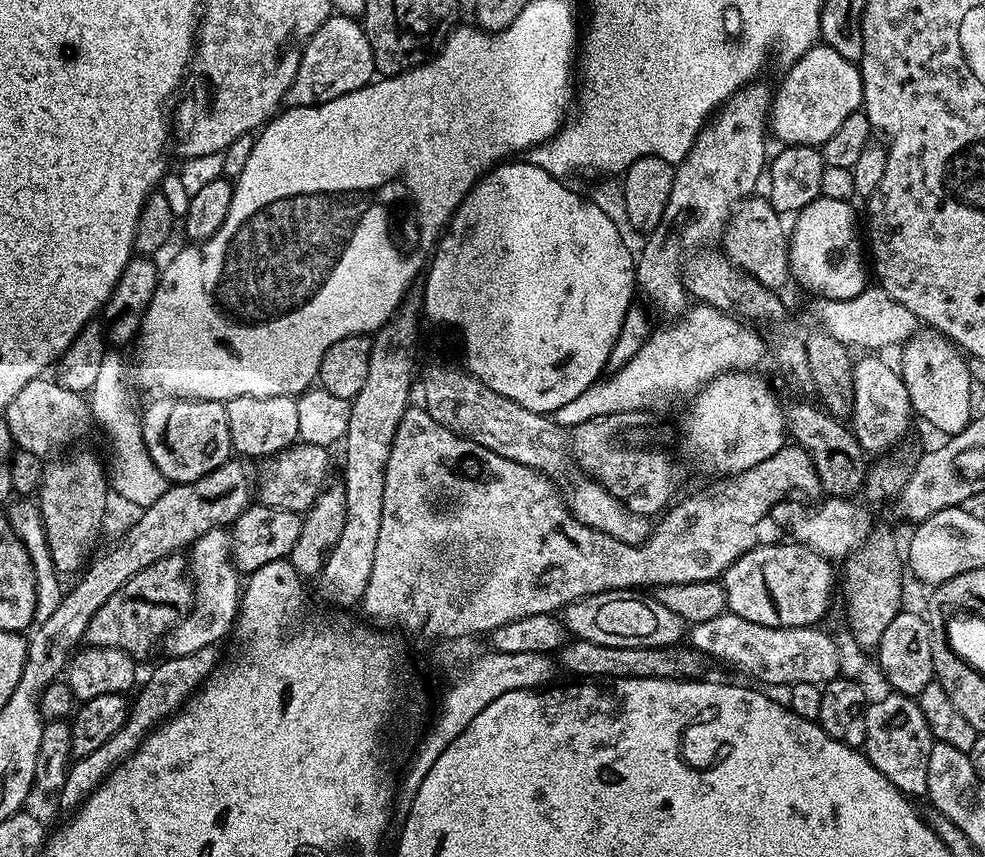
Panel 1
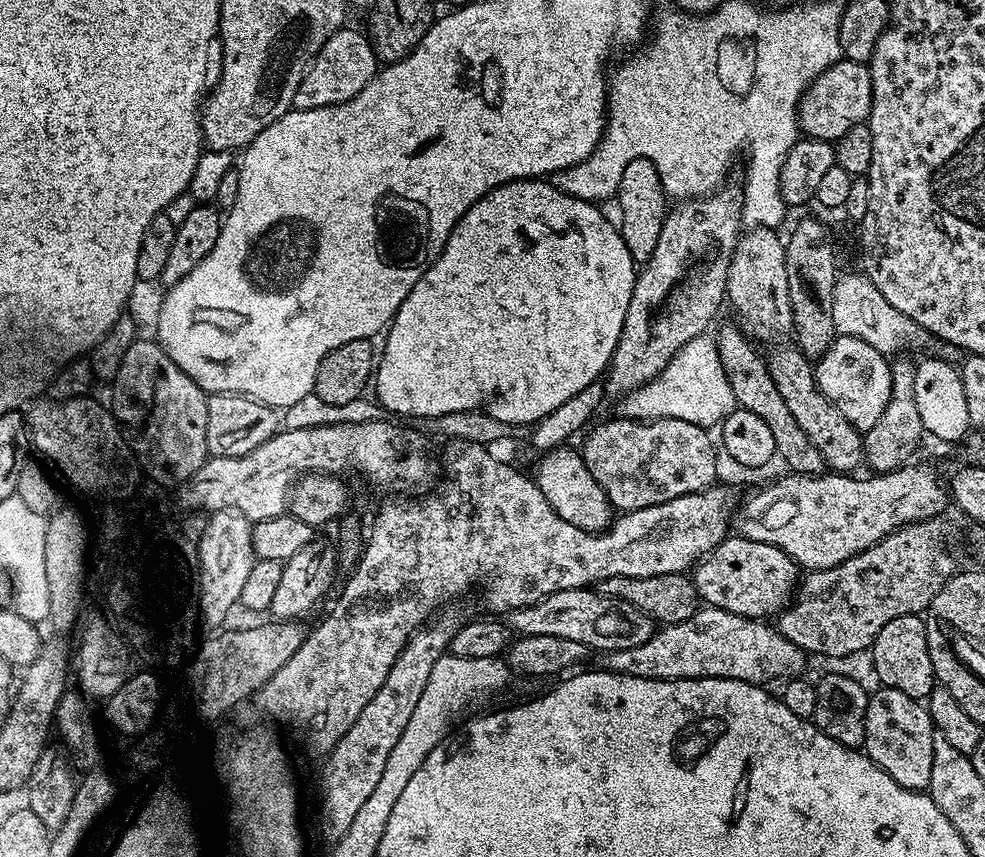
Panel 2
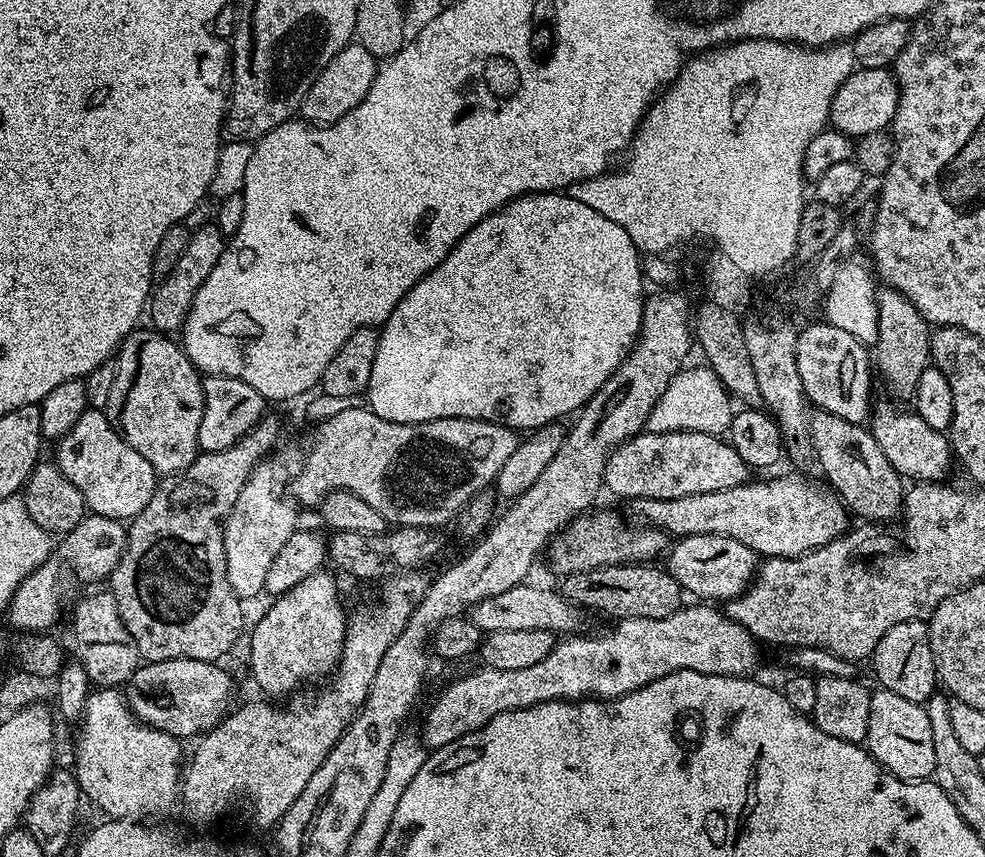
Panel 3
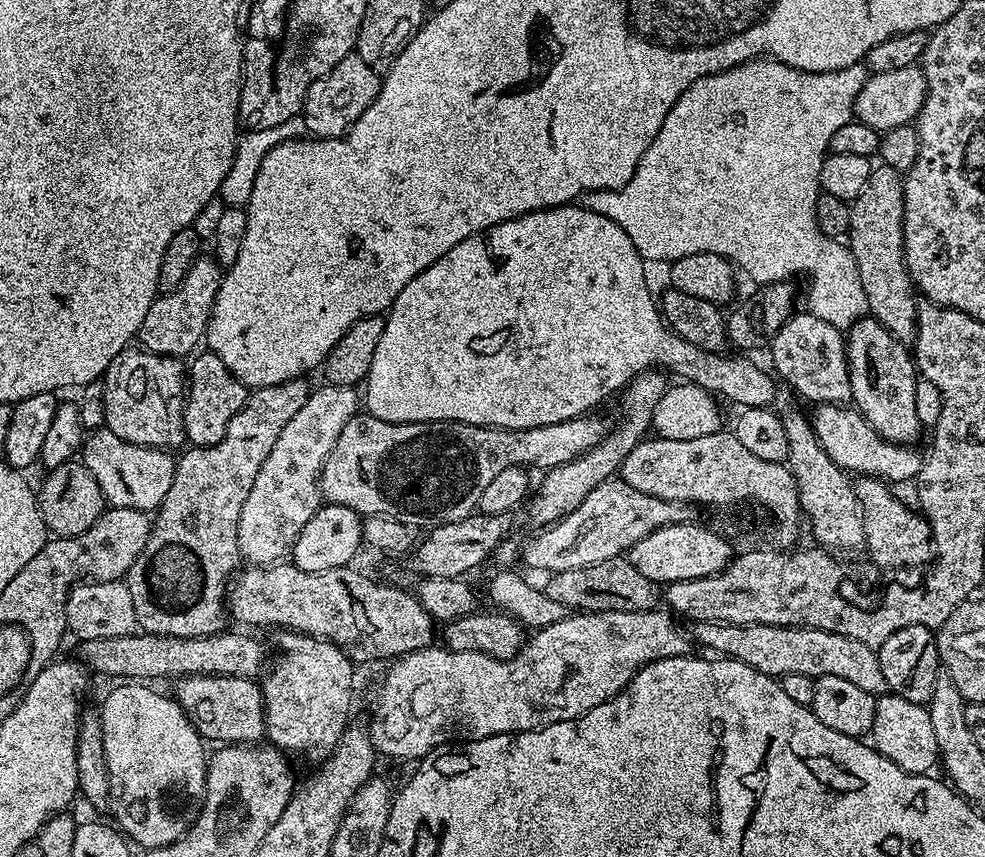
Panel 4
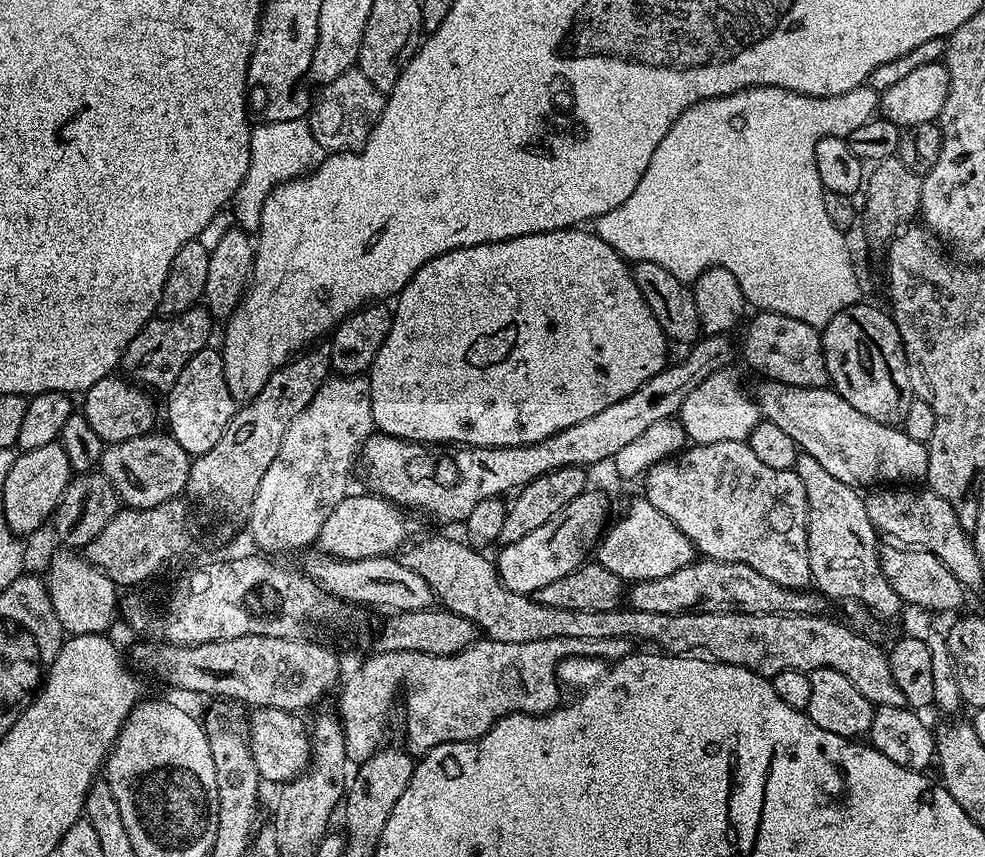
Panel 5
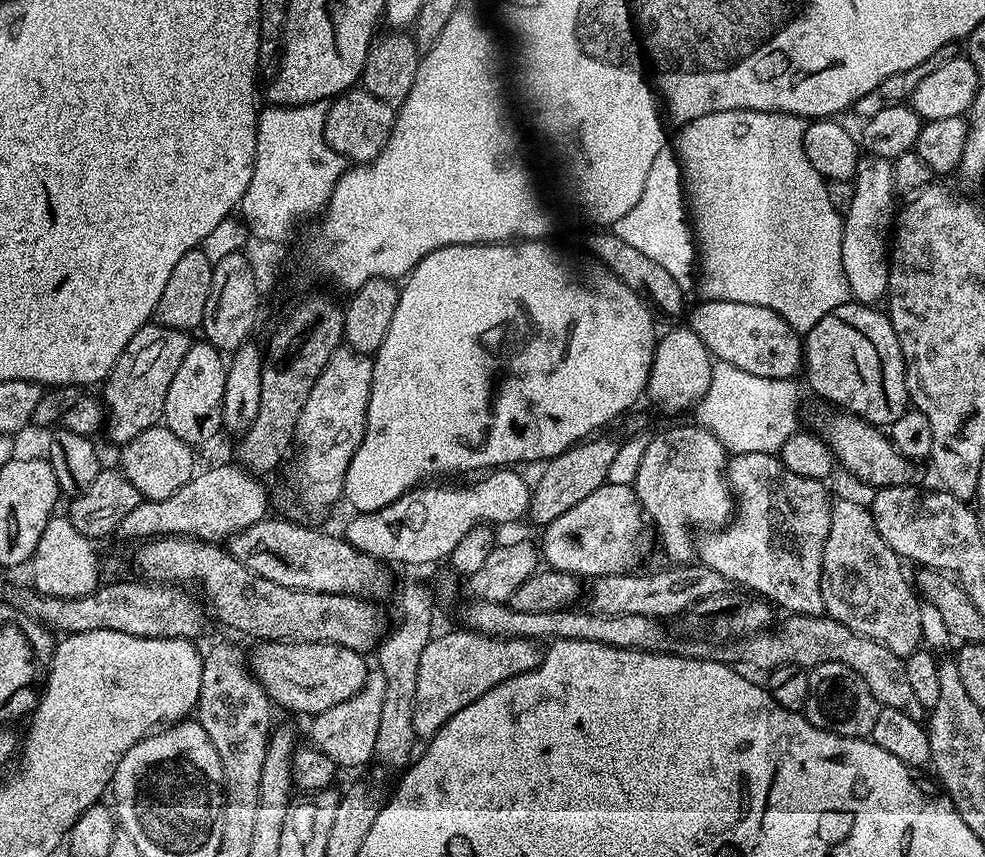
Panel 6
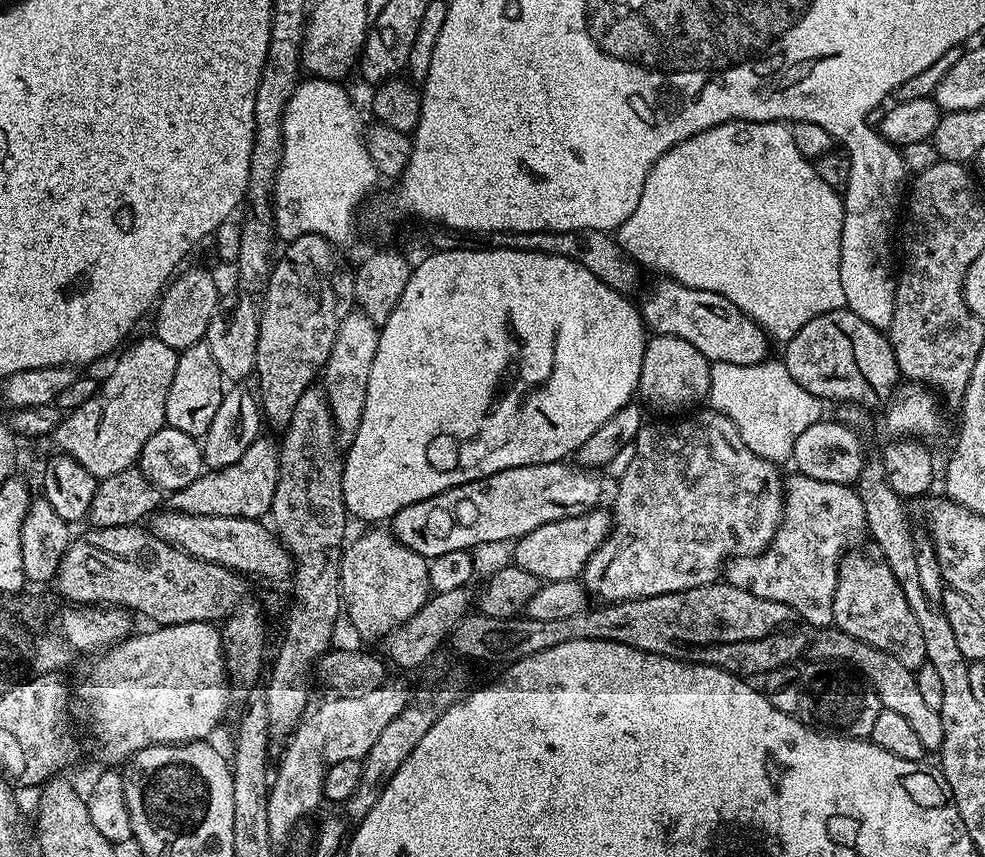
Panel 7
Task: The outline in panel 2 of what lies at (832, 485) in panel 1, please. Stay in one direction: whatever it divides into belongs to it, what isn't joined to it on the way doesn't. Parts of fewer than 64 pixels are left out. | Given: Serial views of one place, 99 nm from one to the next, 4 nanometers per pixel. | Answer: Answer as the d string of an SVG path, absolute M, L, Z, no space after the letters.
M739 323L724 324L717 332L714 339L717 352L721 356L722 370L725 371L729 386L737 405L750 414L758 414L762 422L766 422L770 430L772 447L777 457L781 456L789 464L791 471L796 474L820 474L825 471L826 465L822 454L802 434L802 426L794 422L794 414L786 402L782 402L782 394L778 394L774 378L768 369L768 361L763 355L756 353L757 345L746 335L745 329Z

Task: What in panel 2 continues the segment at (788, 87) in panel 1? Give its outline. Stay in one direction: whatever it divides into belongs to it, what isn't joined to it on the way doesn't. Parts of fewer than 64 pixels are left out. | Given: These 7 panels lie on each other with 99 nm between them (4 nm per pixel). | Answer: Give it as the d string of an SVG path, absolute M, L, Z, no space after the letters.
M841 60L830 66L809 88L800 100L800 131L804 136L835 141L854 126L865 123L872 109L872 76L868 64Z

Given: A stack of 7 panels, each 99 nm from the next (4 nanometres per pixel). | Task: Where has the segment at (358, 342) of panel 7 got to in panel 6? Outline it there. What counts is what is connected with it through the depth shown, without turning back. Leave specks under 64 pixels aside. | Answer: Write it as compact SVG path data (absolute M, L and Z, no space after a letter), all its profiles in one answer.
M341 346L334 350L334 354L330 354L330 362L326 362L326 366L322 370L322 374L318 374L318 382L314 382L314 390L310 390L310 398L306 398L306 406L302 406L302 414L298 418L298 426L296 427L295 443L298 447L296 452L296 469L292 472L292 492L296 495L296 500L300 503L300 508L308 516L324 516L336 504L336 499L343 497L346 492L348 482L348 467L354 458L354 454L358 450L358 446L364 441L364 431L366 430L366 418L368 417L368 403L370 402L370 394L372 393L372 365L374 363L371 355L363 352L355 352L353 348Z

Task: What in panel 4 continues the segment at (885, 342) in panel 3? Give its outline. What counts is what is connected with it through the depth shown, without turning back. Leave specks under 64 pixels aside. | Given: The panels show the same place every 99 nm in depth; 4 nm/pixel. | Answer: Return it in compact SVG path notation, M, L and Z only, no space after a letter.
M873 167L862 194L851 201L846 247L851 250L866 294L871 319L878 321L895 340L908 342L916 334L914 285L904 265L904 176L893 168Z

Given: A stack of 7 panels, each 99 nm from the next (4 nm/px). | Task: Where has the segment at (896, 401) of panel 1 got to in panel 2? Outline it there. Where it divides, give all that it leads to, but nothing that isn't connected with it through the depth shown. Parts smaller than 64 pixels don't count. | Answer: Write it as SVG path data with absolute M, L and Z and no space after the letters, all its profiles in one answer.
M851 334L837 335L832 345L815 361L814 371L818 390L842 410L842 418L860 433L868 432L870 426L882 418L882 410L886 410L886 402L890 402L892 366L889 357L874 350L868 340L854 338Z

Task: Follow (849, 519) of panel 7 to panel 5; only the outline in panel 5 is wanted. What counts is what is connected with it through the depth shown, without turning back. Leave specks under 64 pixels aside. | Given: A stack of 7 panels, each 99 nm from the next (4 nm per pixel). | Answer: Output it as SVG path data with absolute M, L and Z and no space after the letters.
M745 441L693 443L683 454L649 465L642 482L643 495L676 523L701 557L754 566L758 574L778 582L778 586L804 590L812 584L806 489L795 470L774 470L764 465Z

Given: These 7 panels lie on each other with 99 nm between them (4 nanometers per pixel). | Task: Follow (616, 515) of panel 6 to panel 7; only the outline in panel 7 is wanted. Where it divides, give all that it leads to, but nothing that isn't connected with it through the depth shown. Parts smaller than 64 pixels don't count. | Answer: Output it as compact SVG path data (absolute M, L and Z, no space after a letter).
M600 511L583 512L558 522L546 522L546 526L530 530L530 534L515 541L515 567L534 574L541 582L577 579L594 550L598 550L598 546L602 546L608 537L610 516L607 511Z

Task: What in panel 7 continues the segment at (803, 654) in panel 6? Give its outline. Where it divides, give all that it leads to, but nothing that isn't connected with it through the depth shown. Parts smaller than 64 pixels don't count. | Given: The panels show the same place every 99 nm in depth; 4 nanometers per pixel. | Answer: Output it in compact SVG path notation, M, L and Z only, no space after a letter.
M829 626L815 633L810 644L811 654L811 659L816 662L834 660L855 668L878 694L880 707L894 710L894 714L899 714L916 731L925 753L939 753L943 742L942 718L939 712L935 712L922 699L922 693L918 691L916 673L913 669L902 666L902 662L898 662L898 658L894 658L866 642L856 640L850 634L840 631L835 626Z

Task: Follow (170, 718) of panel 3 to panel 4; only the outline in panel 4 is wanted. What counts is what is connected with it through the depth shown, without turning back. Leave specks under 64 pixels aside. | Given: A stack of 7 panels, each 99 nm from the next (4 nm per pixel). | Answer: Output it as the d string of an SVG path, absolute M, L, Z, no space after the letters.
M185 676L175 681L174 699L188 716L196 732L205 741L220 740L224 746L252 746L266 736L264 726L264 693L255 679L234 676Z

